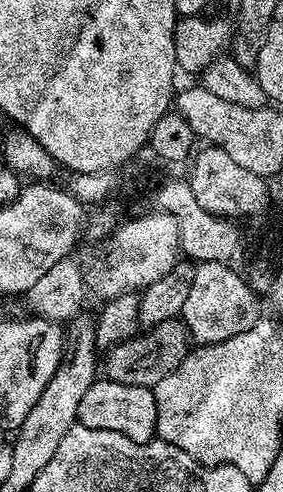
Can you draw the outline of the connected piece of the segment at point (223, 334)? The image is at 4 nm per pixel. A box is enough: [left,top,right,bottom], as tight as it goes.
[179,261,262,345]

